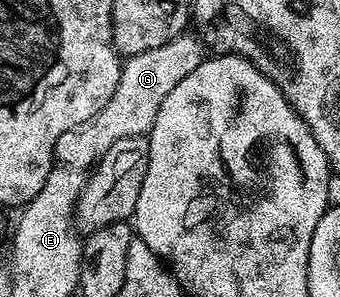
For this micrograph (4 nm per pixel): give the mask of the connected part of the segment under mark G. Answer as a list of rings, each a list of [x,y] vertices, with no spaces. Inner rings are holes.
[[[194,33],[178,34],[169,44],[161,44],[159,48],[149,48],[149,52],[132,54],[122,63],[117,88],[113,88],[113,96],[85,124],[77,124],[77,128],[69,128],[64,132],[61,140],[55,145],[55,158],[64,166],[71,166],[75,170],[90,171],[99,163],[125,136],[143,136],[153,128],[153,120],[157,120],[157,112],[161,112],[161,103],[165,96],[193,72],[205,57],[205,47]]]

